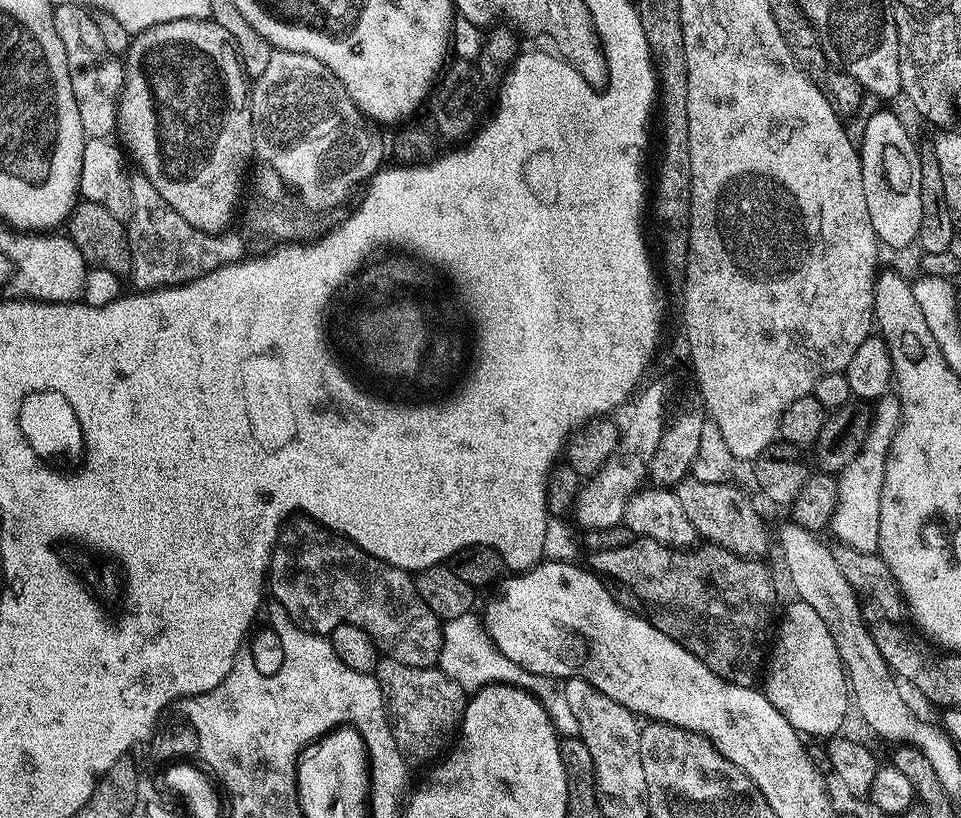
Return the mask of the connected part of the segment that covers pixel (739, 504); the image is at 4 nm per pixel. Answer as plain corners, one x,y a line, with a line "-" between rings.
688,482
683,485
680,496
686,516
696,530
697,537
708,539
709,545
724,548
747,560
764,558
768,552
768,528
760,517
760,512
735,488
735,483
698,484

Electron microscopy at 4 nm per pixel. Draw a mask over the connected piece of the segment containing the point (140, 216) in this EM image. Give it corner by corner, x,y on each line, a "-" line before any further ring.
136,174
129,179
129,184
134,217
134,234
128,234
128,249
134,250
130,252
134,254
134,266
130,273
133,289
151,290
189,284
222,266
245,259
246,249
239,231
198,230
190,226
190,222
186,222
186,218
182,218
182,214
178,214
178,210
174,210
174,206
158,194
158,190
154,190
150,178

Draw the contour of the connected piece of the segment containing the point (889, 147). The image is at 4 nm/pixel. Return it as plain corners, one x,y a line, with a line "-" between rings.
881,110
872,115
870,122
866,122
866,134
858,146
860,165
862,166
862,194
866,194
866,210
870,210
870,226
874,226
876,239
883,247
884,244
888,248
908,248
911,244
913,247
920,235
920,227
922,226
922,170
920,169
920,149
917,141
915,139
912,141
912,138
914,138
913,133
908,131
892,110

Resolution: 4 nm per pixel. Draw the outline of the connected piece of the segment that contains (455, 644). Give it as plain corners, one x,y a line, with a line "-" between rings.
475,611
462,614
462,618
450,618
443,621
442,627
442,650
440,651
439,667
447,671
454,682
458,682
458,686
464,688
465,693
474,694
479,688
484,688
487,684
514,684
524,678
520,678
516,672
519,666
514,662
510,662
504,654
492,645
492,640
488,637
488,632
485,631
481,617

